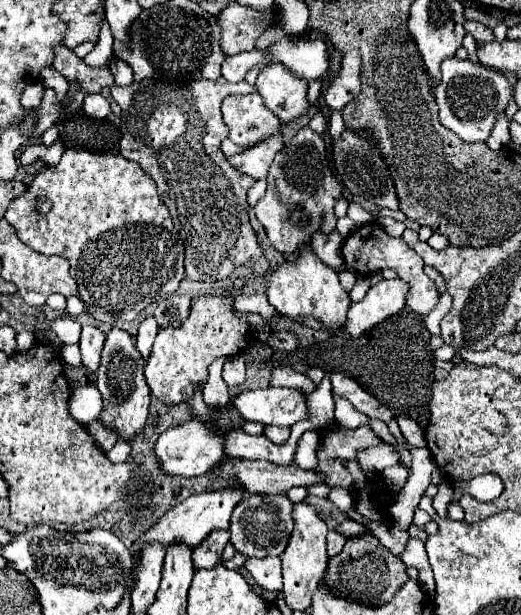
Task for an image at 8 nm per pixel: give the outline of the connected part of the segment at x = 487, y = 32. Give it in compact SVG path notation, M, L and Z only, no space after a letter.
M467 21L465 23L465 31L471 33L475 37L475 41L491 41L491 37L493 37L491 29L481 25L481 23L477 23L477 21Z

